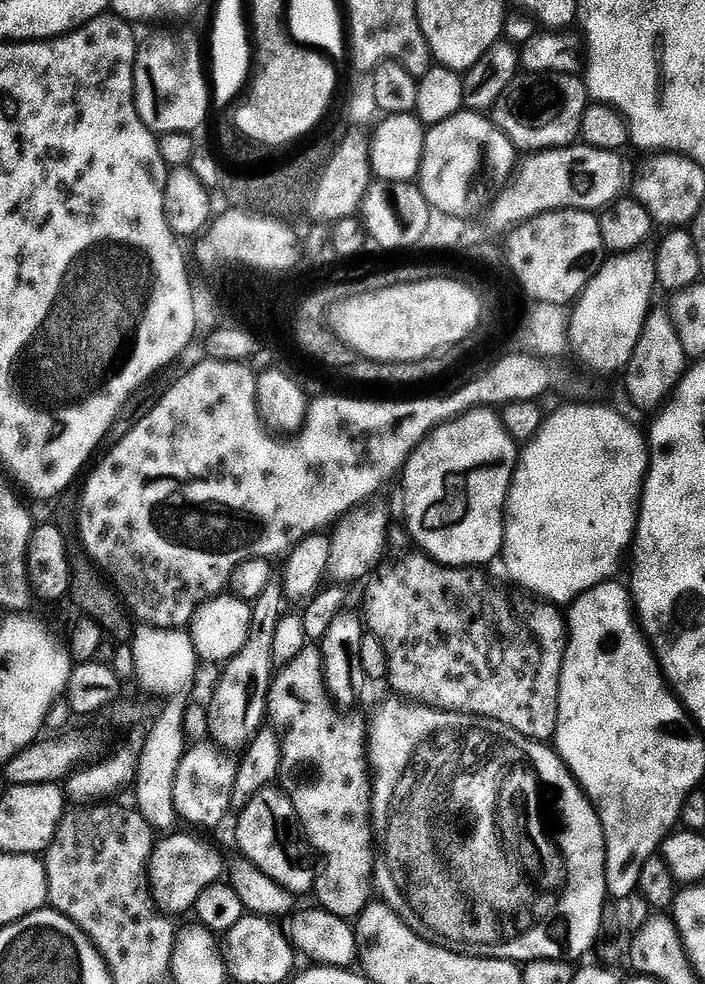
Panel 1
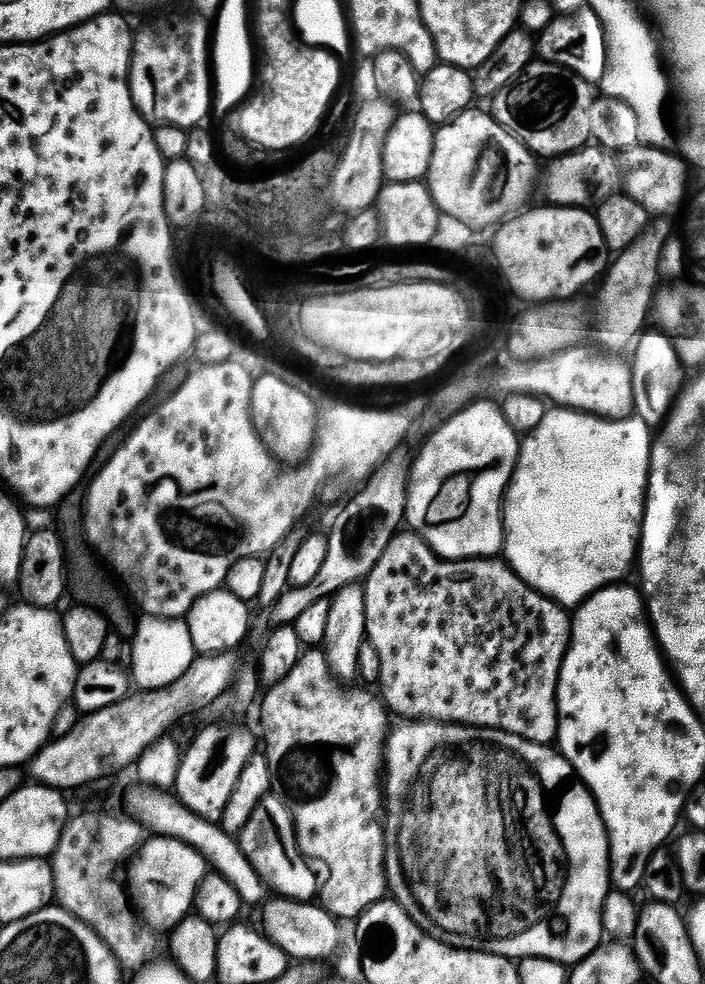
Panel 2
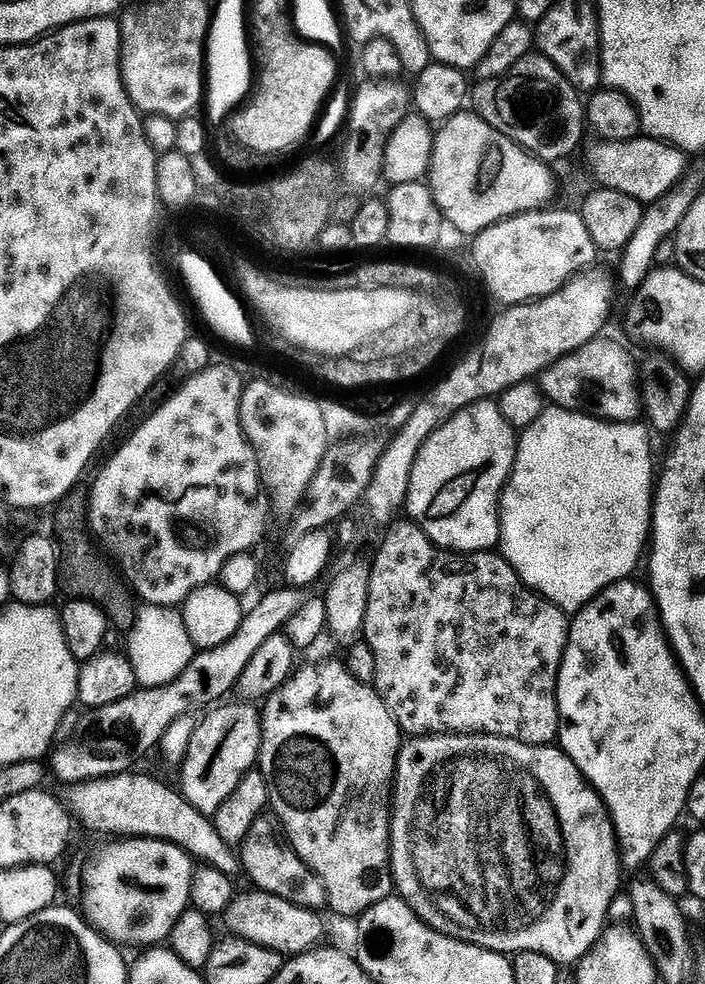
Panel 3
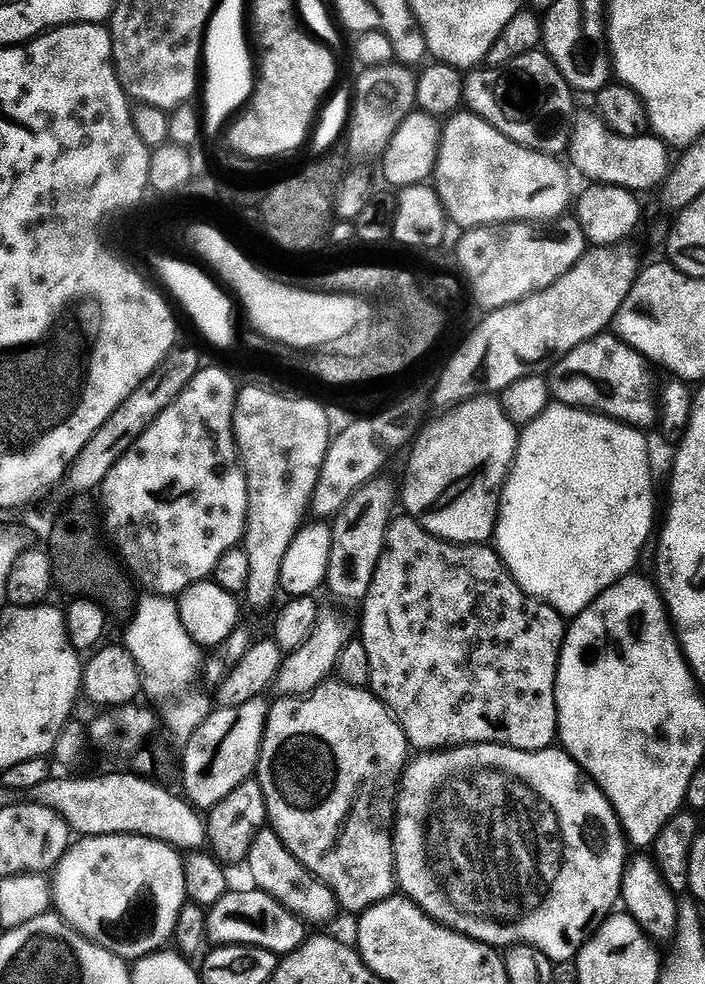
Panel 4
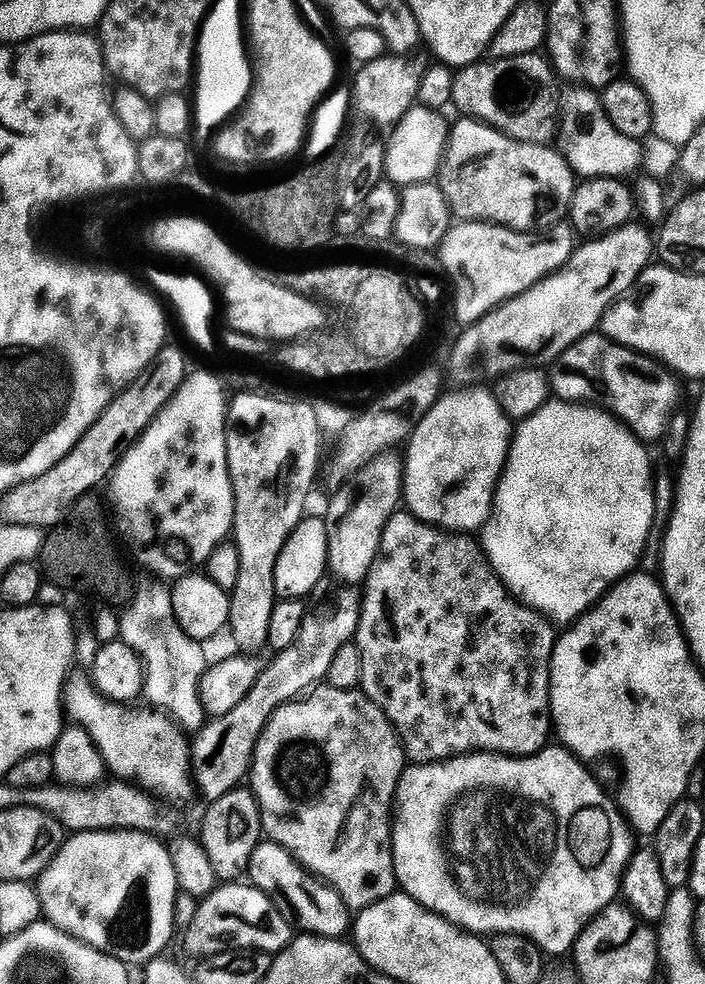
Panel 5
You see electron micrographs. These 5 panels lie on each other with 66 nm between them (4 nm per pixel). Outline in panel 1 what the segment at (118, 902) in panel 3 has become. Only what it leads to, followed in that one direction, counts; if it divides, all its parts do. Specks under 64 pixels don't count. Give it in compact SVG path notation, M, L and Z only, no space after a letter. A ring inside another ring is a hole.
M172 836L155 845L148 860L147 883L156 907L164 914L170 912L191 913L196 906L198 894L206 886L217 883L226 872L226 864L220 861L218 853L207 848L192 836Z

